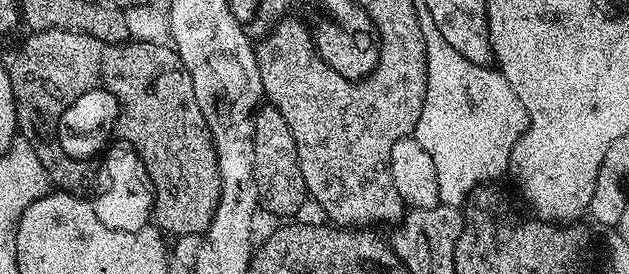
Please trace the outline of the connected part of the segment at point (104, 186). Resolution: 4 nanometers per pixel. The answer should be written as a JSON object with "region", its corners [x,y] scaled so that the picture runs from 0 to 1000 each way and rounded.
{"region":[[[194,522],[180,529],[157,591],[153,712],[146,719],[146,745],[165,825],[199,850],[219,850],[237,825],[243,788],[245,693],[238,635],[213,544]]]}

